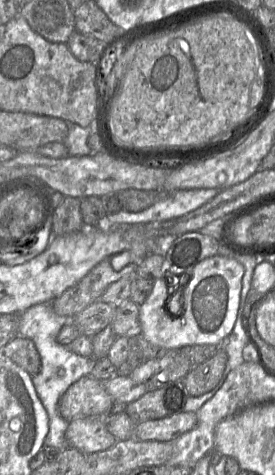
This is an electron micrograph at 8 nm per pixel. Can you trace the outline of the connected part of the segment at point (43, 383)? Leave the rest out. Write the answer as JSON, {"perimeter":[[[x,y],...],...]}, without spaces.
{"perimeter":[[[46,302],[34,305],[21,313],[18,328],[18,335],[33,341],[41,358],[41,369],[36,375],[32,376],[32,381],[49,418],[49,432],[44,445],[55,446],[61,450],[69,447],[65,438],[69,422],[60,416],[58,402],[73,383],[83,376],[91,374],[96,360],[93,357],[88,358],[78,355],[58,343],[57,336],[60,330],[69,323],[69,320],[70,318],[57,315],[53,311],[52,302]]]}

